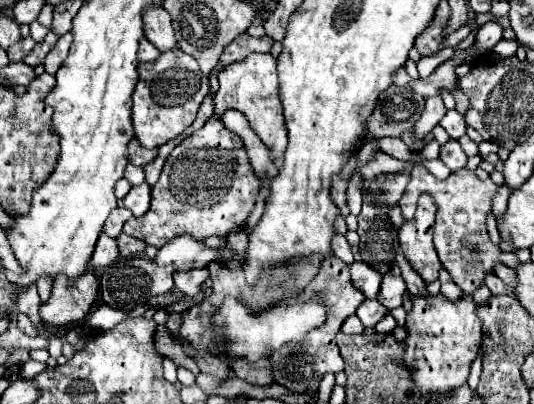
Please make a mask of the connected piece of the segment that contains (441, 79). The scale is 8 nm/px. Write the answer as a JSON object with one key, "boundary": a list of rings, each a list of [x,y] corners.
{"boundary":[[[456,47],[454,55],[441,63],[427,79],[423,80],[410,79],[410,75],[402,67],[394,75],[394,85],[410,87],[425,98],[440,95],[442,89],[452,92],[457,85],[457,76],[454,71],[457,66],[464,63],[466,54],[466,50],[461,50]]]}

